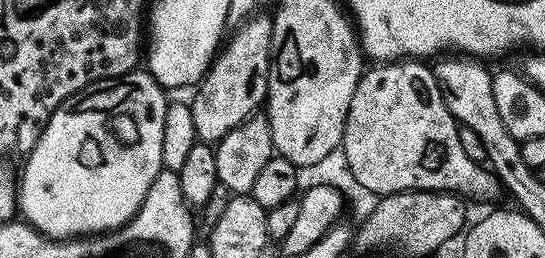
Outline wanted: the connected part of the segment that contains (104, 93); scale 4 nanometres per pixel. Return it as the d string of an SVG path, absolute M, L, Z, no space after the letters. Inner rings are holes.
M135 69L126 75L116 79L105 79L93 84L73 95L72 98L64 100L54 110L52 117L46 122L46 127L42 131L42 136L36 141L36 145L25 156L26 168L22 171L22 179L17 184L18 188L18 211L21 218L29 223L35 231L48 236L49 239L71 239L85 237L91 234L101 234L103 231L111 231L123 224L129 223L130 219L139 211L143 204L144 197L147 196L148 189L155 181L160 171L163 170L163 129L164 115L169 107L169 100L166 99L167 92L162 88L146 69Z

